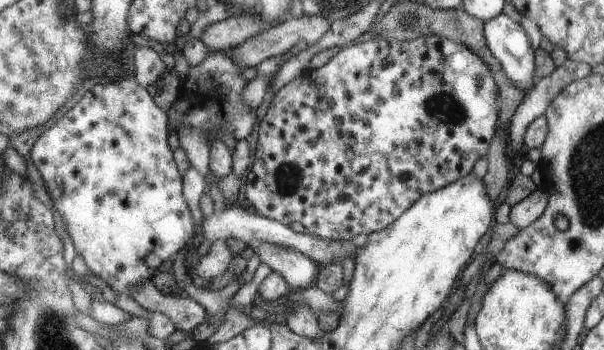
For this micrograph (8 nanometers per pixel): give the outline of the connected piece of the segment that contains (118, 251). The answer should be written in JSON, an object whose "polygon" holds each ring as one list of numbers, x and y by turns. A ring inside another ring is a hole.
{"polygon":[[132,75,123,79,118,79,113,83,95,84,87,90,72,108,70,108,57,122,42,134,33,143,30,151,30,160,40,173,40,178,44,184,44,190,52,201,52,206,56,212,64,218,63,226,67,229,67,234,73,244,75,254,80,255,89,273,99,276,111,290,121,293,120,286,132,286,138,280,146,278,144,272,155,270,162,260,170,259,174,252,178,252,188,240,195,235,194,224,190,218,190,212,186,208,186,202,182,200,180,192,180,173,174,166,172,152,166,144,166,114,161,107,153,101,153,97,146,92,145,87,141,87]]}

